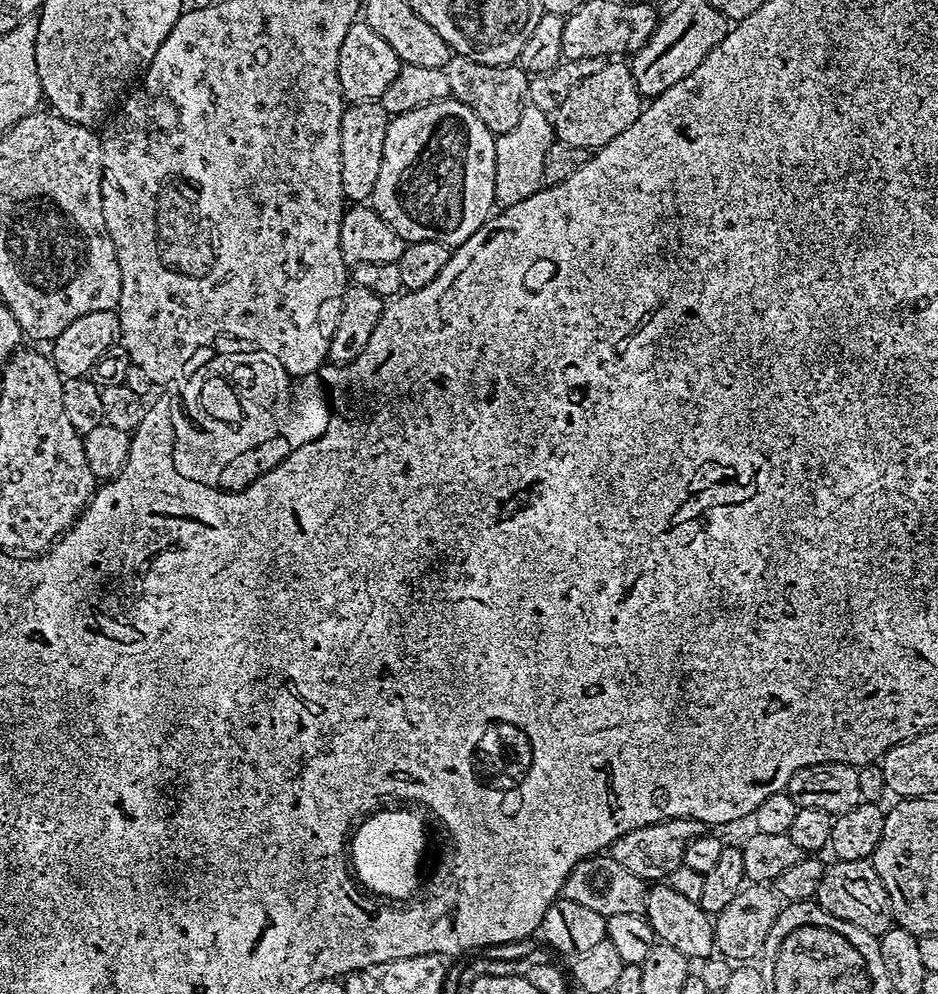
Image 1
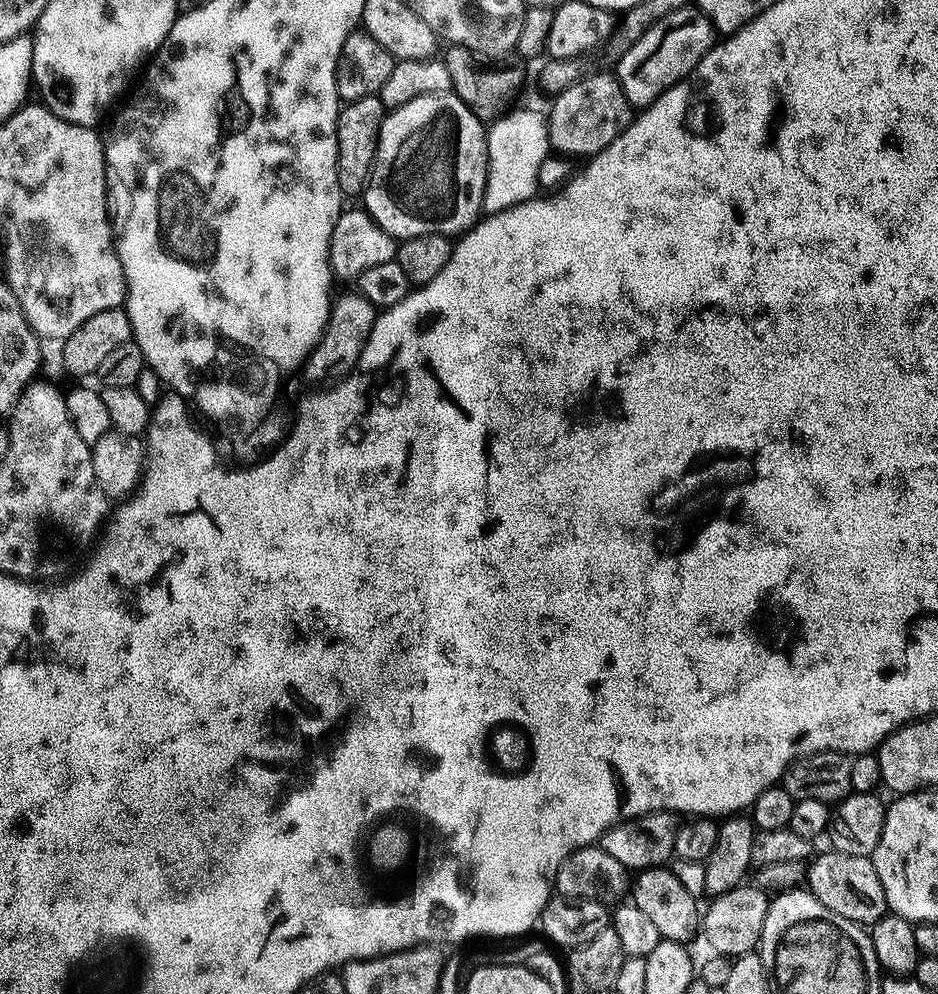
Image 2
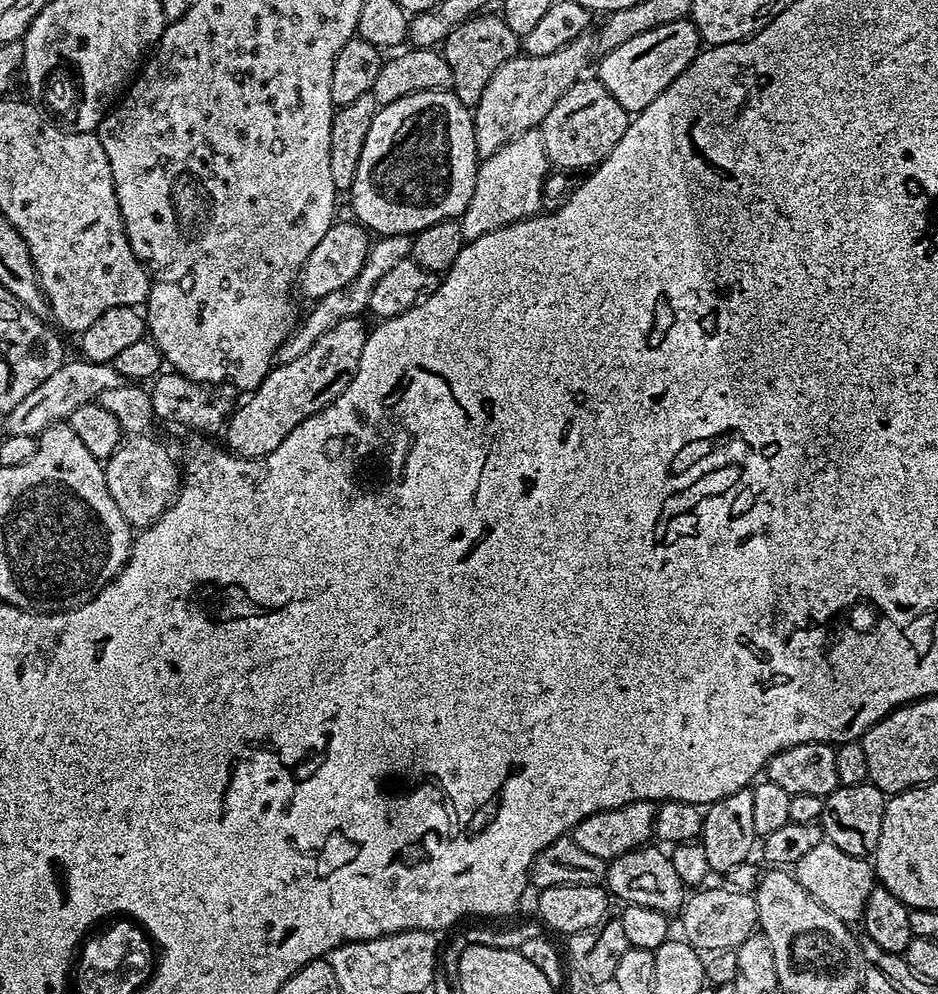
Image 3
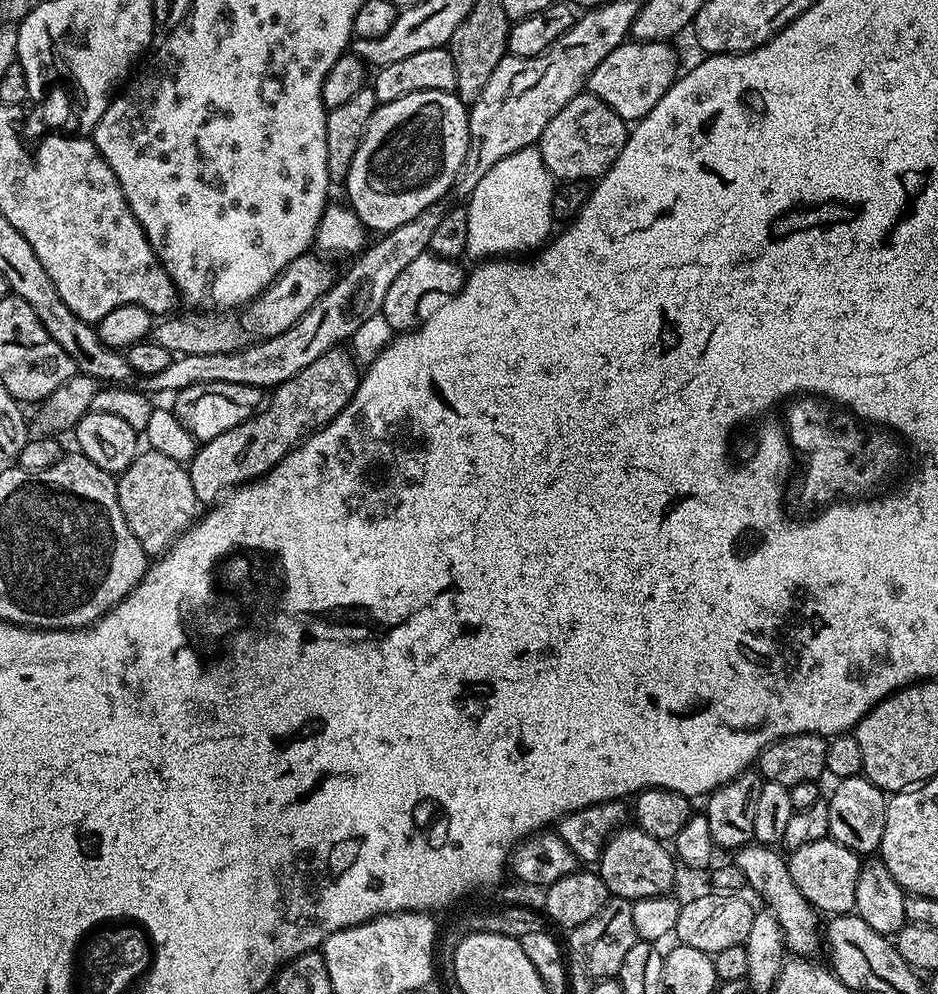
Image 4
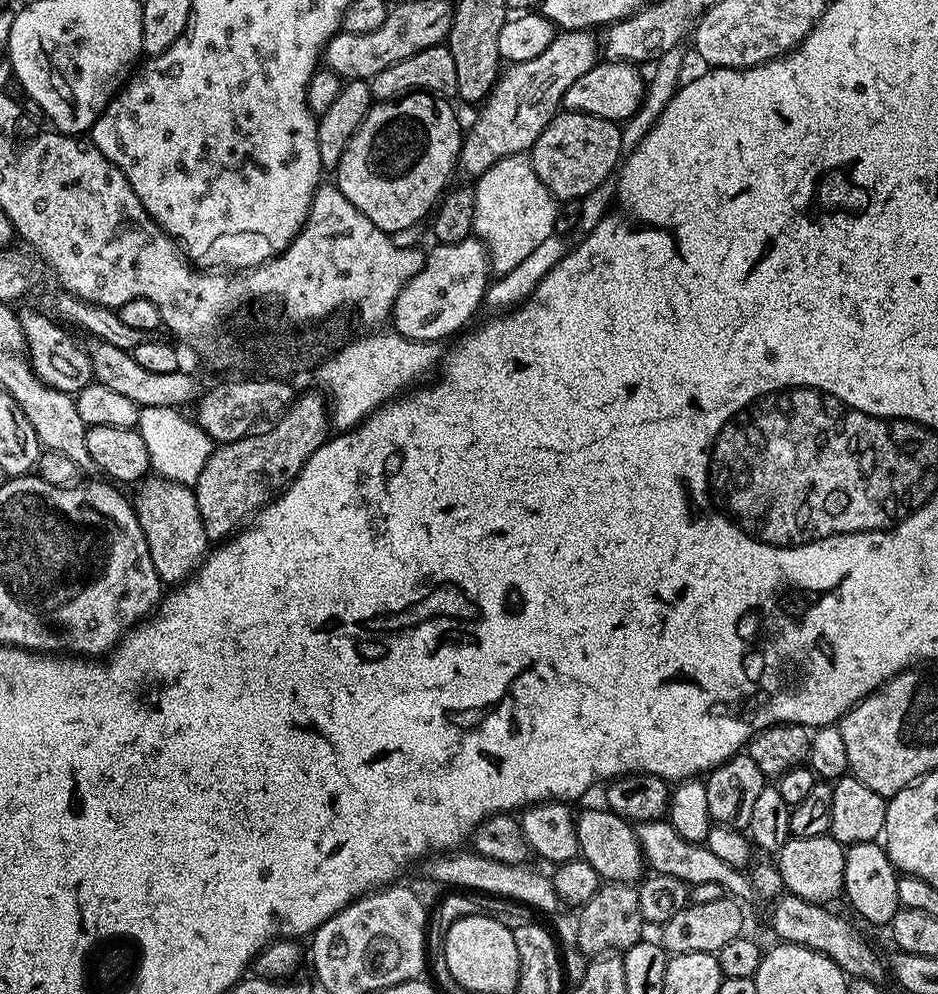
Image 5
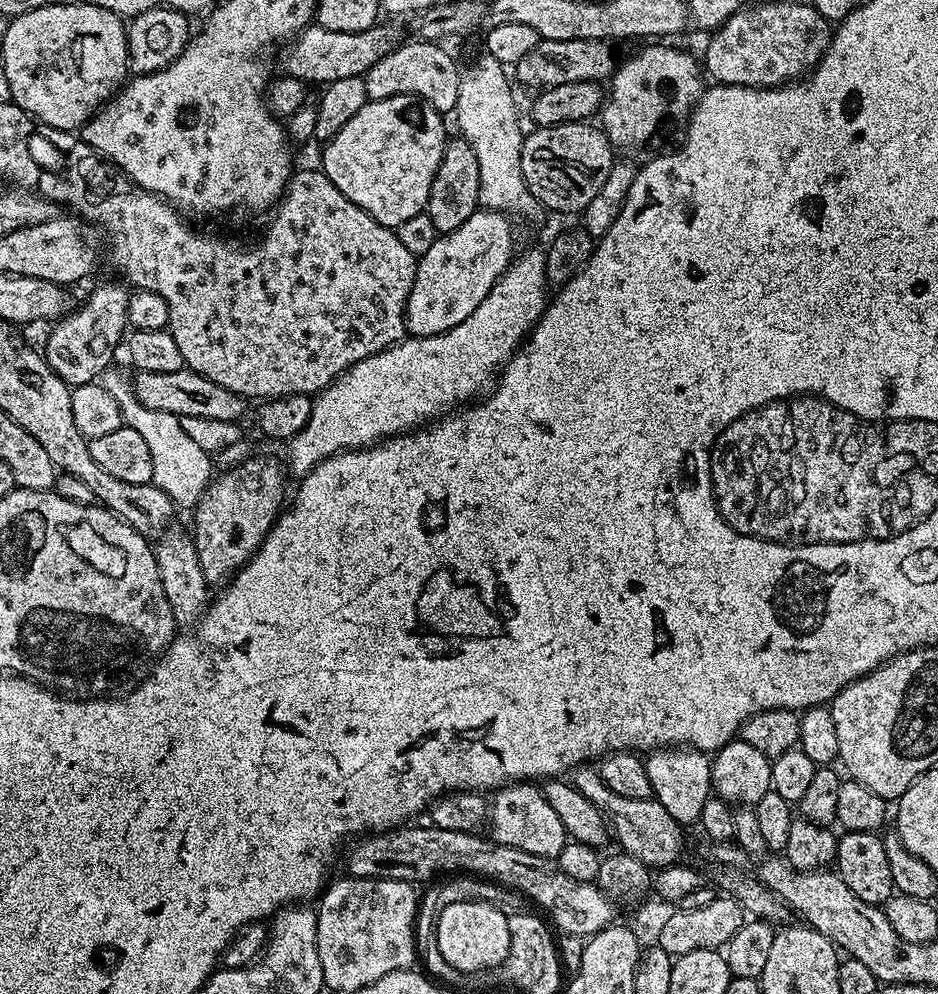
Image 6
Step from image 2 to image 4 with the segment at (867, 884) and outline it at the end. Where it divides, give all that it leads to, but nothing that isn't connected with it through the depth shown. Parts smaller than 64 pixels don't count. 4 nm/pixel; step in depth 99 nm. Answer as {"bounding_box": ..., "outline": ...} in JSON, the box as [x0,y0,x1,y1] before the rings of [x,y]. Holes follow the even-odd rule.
{"bounding_box":[787,838,861,916],"outline":[[[825,838],[818,842],[810,842],[810,846],[802,846],[787,857],[790,878],[794,886],[811,902],[817,913],[842,916],[855,909],[854,890],[858,890],[858,874],[861,857],[842,846],[836,840]]]}

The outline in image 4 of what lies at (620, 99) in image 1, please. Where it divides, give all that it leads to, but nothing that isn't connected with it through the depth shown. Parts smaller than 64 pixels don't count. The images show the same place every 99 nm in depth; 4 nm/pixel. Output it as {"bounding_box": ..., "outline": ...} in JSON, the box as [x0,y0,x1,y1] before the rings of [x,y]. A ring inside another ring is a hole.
{"bounding_box":[538,91,629,181],"outline":[[[583,91],[575,96],[558,114],[540,136],[538,149],[539,159],[552,171],[553,177],[560,180],[595,181],[607,172],[610,165],[622,154],[622,146],[628,141],[629,125],[602,98],[593,92]]]}

